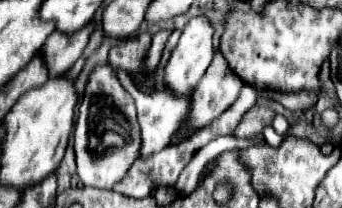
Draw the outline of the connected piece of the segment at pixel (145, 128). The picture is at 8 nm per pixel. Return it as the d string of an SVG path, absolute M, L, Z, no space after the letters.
M115 69L119 81L125 89L129 89L129 93L133 93L135 97L135 103L137 103L137 115L139 115L139 125L141 125L141 139L143 139L143 145L141 145L141 155L151 155L151 153L157 153L161 149L165 149L169 143L171 143L171 137L181 129L181 125L185 123L187 119L187 113L191 109L191 103L193 103L193 91L189 93L183 93L183 95L177 95L173 93L169 87L163 87L161 91L155 91L155 93L141 93L139 89L135 89L135 85L131 83L131 79L127 77L126 71L119 71Z

